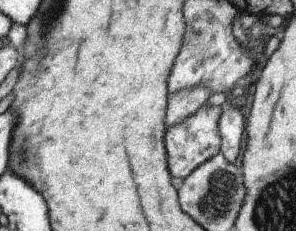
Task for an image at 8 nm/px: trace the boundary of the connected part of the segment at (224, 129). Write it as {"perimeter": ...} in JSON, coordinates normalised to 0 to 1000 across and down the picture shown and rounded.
{"perimeter":[[[764,446],[740,541],[753,597],[753,649],[747,662],[784,706],[797,701],[797,684],[811,667],[818,580],[824,580],[824,511],[818,511],[811,476]]]}

